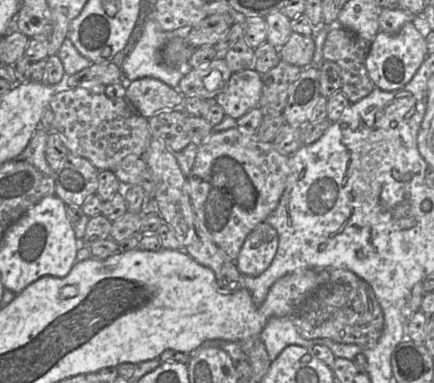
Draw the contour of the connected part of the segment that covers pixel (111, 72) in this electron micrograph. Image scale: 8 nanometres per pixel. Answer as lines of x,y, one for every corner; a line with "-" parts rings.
113,62
105,64
91,64
84,70
73,74
64,75
59,84
52,86
55,92
67,91
77,86
92,87
99,84
104,86
118,82
127,82
123,76
122,70

